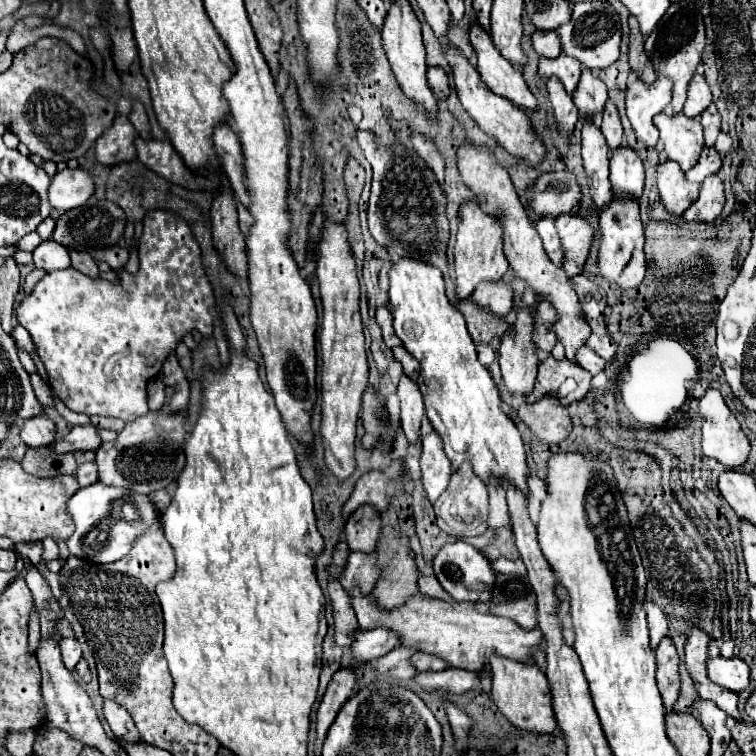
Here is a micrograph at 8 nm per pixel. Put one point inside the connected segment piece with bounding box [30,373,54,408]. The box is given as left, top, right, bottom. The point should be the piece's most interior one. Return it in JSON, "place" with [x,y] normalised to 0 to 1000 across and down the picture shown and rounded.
{"place":[56,516]}

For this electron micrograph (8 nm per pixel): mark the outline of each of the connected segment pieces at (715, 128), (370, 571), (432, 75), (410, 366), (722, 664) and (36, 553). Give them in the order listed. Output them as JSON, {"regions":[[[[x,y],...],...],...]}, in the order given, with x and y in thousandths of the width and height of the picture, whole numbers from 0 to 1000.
{"regions":[[[[939,138],[929,151],[926,151],[926,164],[931,167],[931,185],[934,185],[934,193],[944,193],[947,188],[947,180],[952,175],[952,151],[947,146],[944,138]]],[[[463,730],[458,751],[444,767],[463,788],[468,786],[471,778],[476,778],[479,788],[487,788],[492,783],[497,765],[500,765],[500,751],[495,751],[495,730],[492,733]]],[[[566,90],[566,114],[571,119],[571,124],[579,132],[590,132],[595,124],[595,114],[593,114],[593,101],[585,90]]],[[[524,458],[524,460],[519,463],[519,468],[521,468],[521,474],[532,481],[537,497],[545,500],[545,503],[550,503],[550,500],[553,500],[553,492],[556,492],[556,479],[553,479],[534,458]]],[[[937,870],[937,897],[955,910],[979,915],[989,907],[992,884],[981,870]]],[[[45,717],[45,718],[22,718],[20,720],[20,725],[28,733],[29,737],[40,739],[42,746],[49,750],[54,741],[56,734],[56,717]]]]}

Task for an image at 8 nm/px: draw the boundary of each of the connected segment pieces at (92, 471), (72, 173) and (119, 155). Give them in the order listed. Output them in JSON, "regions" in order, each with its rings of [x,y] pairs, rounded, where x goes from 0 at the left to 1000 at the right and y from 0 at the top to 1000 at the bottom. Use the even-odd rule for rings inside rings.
{"regions":[[[[108,614],[103,622],[101,622],[101,635],[103,635],[103,643],[111,646],[111,643],[119,643],[130,635],[130,622],[127,622],[127,614]]],[[[87,222],[69,235],[63,249],[63,267],[69,278],[90,280],[95,275],[114,270],[114,265],[122,257],[124,257],[124,241],[114,225]]],[[[167,153],[153,156],[151,167],[143,169],[127,188],[124,188],[124,204],[127,212],[138,220],[159,217],[167,212],[180,209],[177,183],[183,177],[177,175],[177,167]]]]}

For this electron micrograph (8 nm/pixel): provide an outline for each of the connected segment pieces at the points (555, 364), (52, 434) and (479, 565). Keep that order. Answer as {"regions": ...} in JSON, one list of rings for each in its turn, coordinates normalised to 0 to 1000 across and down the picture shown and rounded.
{"regions":[[[[725,471],[722,479],[717,479],[712,484],[712,500],[709,500],[709,513],[706,519],[696,526],[696,532],[712,532],[717,529],[717,524],[728,524],[735,529],[735,519],[738,513],[751,503],[762,503],[762,516],[751,521],[749,529],[741,529],[741,534],[757,534],[770,529],[778,521],[780,513],[780,503],[783,495],[778,495],[772,487],[767,487],[765,481],[754,479],[751,474],[746,476],[735,476],[733,471]]],[[[53,548],[53,550],[42,550],[37,553],[29,566],[26,566],[26,577],[29,582],[42,590],[42,593],[50,593],[50,590],[63,590],[71,585],[74,579],[74,566],[71,566],[71,558],[61,550],[61,548]]],[[[606,714],[598,720],[587,720],[574,735],[574,759],[582,767],[585,778],[606,796],[630,796],[648,794],[648,772],[653,772],[653,757],[648,743],[630,728],[627,722]]]]}

